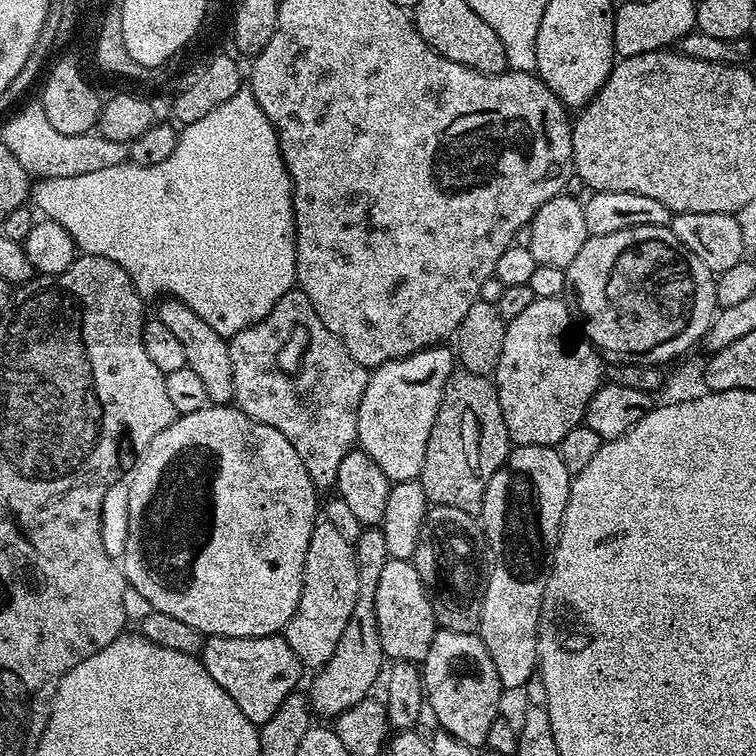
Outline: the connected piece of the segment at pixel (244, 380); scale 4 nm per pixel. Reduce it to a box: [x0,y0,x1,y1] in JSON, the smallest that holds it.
[228,290,369,490]

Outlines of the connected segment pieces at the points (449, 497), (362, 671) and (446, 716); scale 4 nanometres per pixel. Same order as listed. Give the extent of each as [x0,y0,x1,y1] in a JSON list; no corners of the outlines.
[[418,370,509,517],[306,526,390,718],[422,631,502,750]]

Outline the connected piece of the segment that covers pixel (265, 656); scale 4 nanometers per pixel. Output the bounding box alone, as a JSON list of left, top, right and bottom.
[198,635,302,726]

